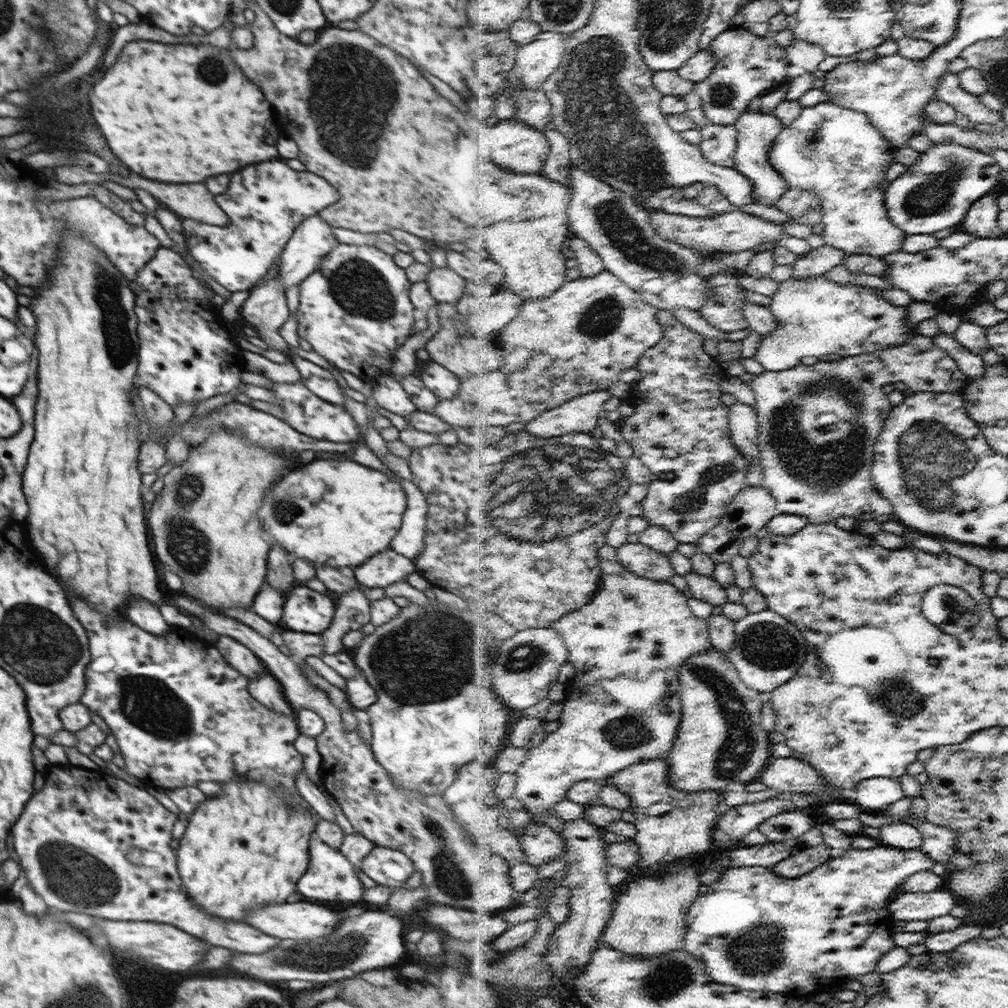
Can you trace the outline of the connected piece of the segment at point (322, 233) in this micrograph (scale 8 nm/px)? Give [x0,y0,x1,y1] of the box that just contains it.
[279,215,339,292]

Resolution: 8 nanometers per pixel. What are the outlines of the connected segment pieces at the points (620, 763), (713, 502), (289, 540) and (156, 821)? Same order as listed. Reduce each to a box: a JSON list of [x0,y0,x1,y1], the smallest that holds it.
[[515,544,714,825],[622,308,750,545],[258,460,408,567],[12,763,281,953]]

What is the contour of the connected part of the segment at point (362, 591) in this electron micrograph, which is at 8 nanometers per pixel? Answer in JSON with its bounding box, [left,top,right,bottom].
[320,584,371,654]

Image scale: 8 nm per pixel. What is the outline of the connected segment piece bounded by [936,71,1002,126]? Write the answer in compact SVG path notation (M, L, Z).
M948 71L937 84L936 98L952 105L959 115L968 116L974 125L983 122L994 126L1001 124L1001 113L986 107L975 94L966 92L960 86L957 74Z

